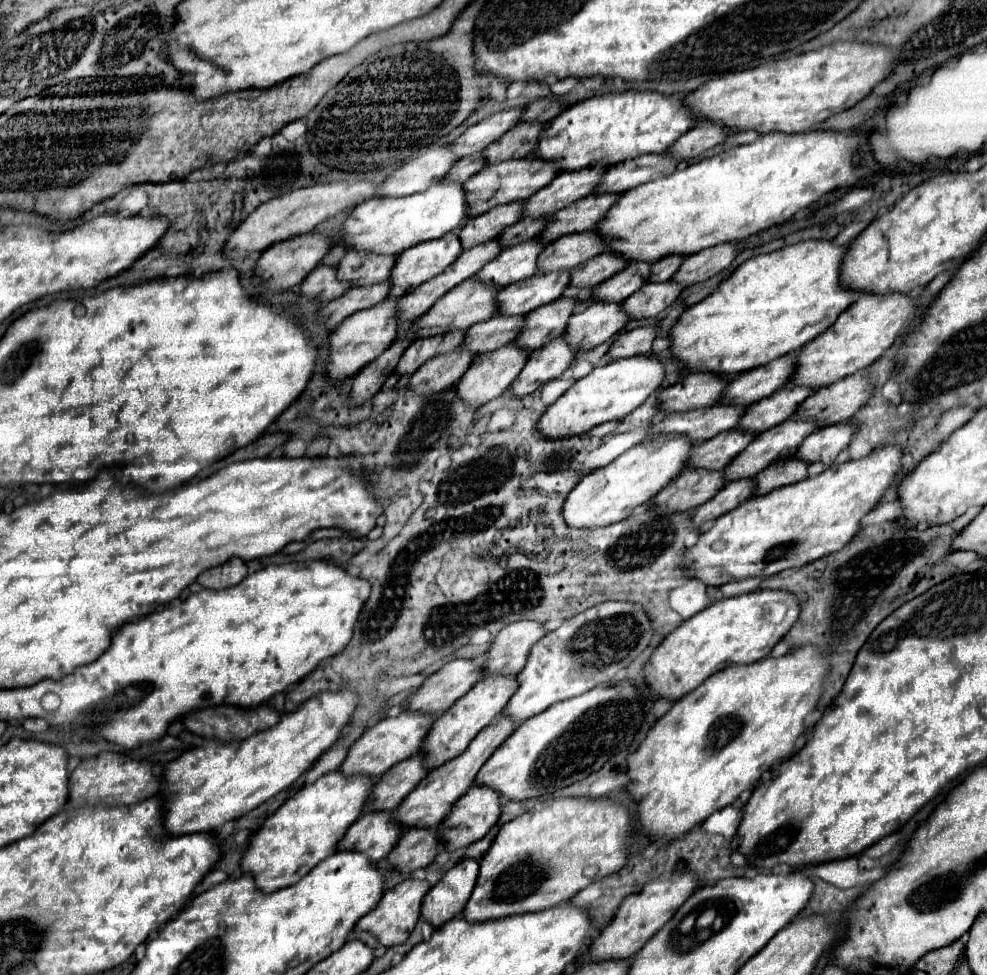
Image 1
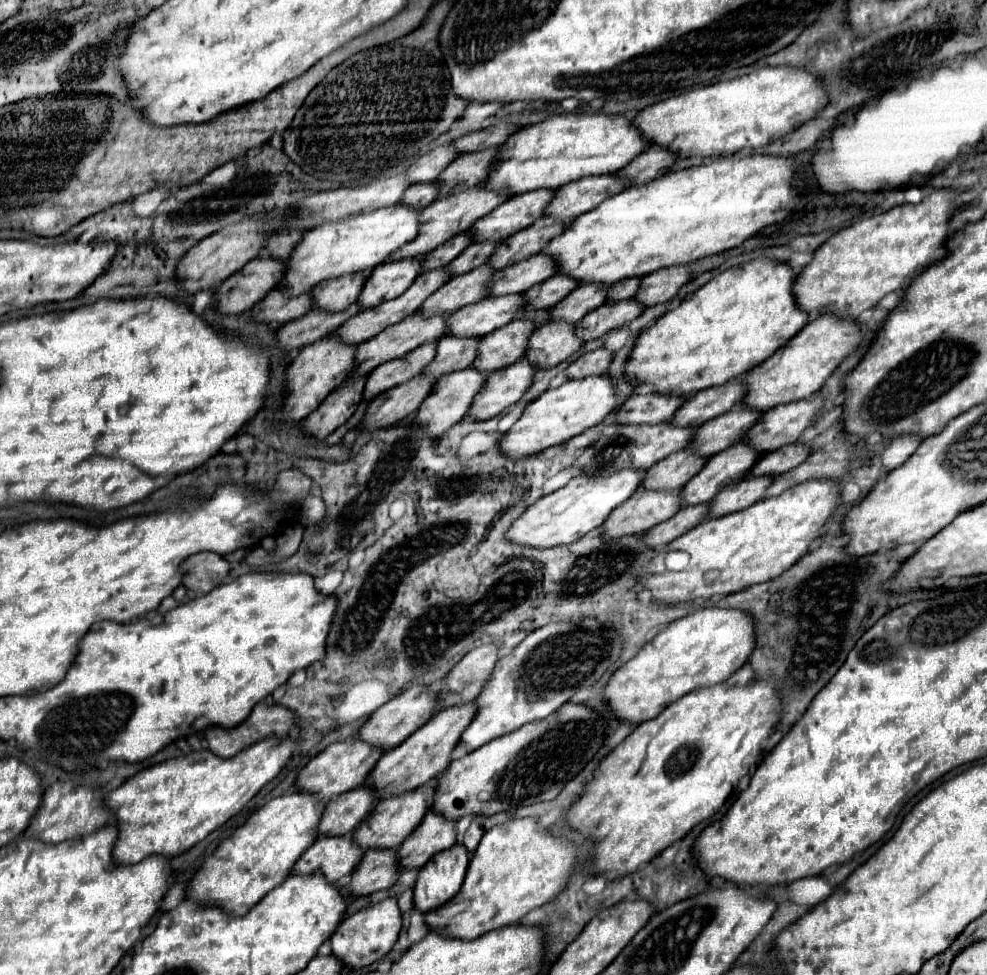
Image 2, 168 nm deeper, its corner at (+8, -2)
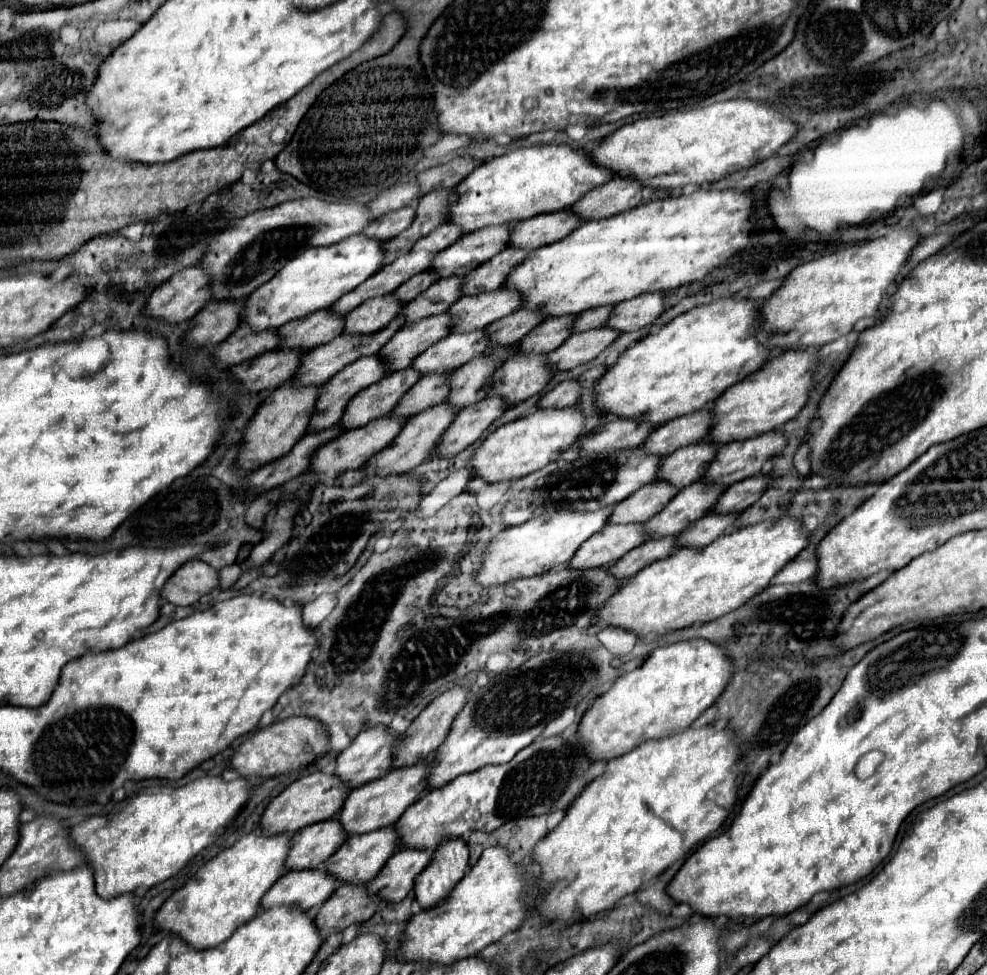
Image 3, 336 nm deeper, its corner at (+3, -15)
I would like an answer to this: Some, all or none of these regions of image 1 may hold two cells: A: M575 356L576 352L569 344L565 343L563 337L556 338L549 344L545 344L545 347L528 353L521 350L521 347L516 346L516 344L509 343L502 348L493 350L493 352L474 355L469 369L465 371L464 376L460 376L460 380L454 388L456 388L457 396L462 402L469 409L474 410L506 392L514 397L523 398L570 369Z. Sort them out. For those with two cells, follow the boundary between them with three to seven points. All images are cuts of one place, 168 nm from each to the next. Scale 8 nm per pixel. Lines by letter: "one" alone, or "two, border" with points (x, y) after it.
A: two, border (528, 353), (518, 374), (508, 386), (508, 391)

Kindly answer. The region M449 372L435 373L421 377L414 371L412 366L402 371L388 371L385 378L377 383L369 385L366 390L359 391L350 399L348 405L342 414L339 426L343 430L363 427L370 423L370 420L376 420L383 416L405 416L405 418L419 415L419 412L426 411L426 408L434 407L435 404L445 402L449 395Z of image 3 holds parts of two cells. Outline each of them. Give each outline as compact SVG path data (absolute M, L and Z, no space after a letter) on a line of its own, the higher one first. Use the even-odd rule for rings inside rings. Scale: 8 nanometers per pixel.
M412 366L402 371L388 371L385 378L359 391L350 399L339 426L343 430L363 427L383 416L389 416L403 395L421 378Z
M449 372L435 373L421 377L415 385L400 398L391 415L405 416L405 418L419 415L426 408L445 402L449 395Z

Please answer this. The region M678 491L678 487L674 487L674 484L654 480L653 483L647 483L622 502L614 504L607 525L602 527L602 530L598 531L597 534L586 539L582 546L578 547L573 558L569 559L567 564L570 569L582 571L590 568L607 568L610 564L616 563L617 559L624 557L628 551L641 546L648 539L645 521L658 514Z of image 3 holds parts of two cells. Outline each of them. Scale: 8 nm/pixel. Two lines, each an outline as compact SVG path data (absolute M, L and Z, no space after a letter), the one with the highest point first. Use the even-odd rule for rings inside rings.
M661 480L647 483L622 502L614 504L608 523L645 524L645 521L658 514L678 491L678 487L674 487L674 484L664 483Z
M609 524L602 527L597 534L586 539L582 546L578 547L573 558L567 564L571 570L580 571L590 568L607 568L616 563L628 553L645 543L648 533L645 524Z

